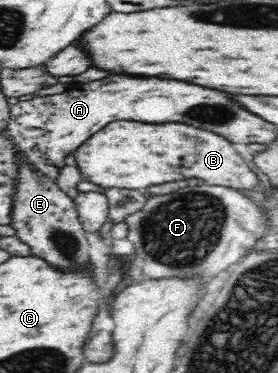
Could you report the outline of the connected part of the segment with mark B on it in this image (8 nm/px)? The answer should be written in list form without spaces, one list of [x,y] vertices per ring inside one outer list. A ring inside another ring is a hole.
[[[114,121],[108,123],[108,127],[100,129],[92,139],[84,142],[76,149],[76,165],[82,175],[82,179],[100,186],[104,189],[132,189],[147,190],[154,185],[180,181],[180,179],[202,179],[207,185],[218,185],[234,189],[258,189],[258,175],[250,170],[244,159],[236,152],[232,142],[225,137],[202,131],[198,127],[190,127],[184,123],[136,123],[136,121]]]

